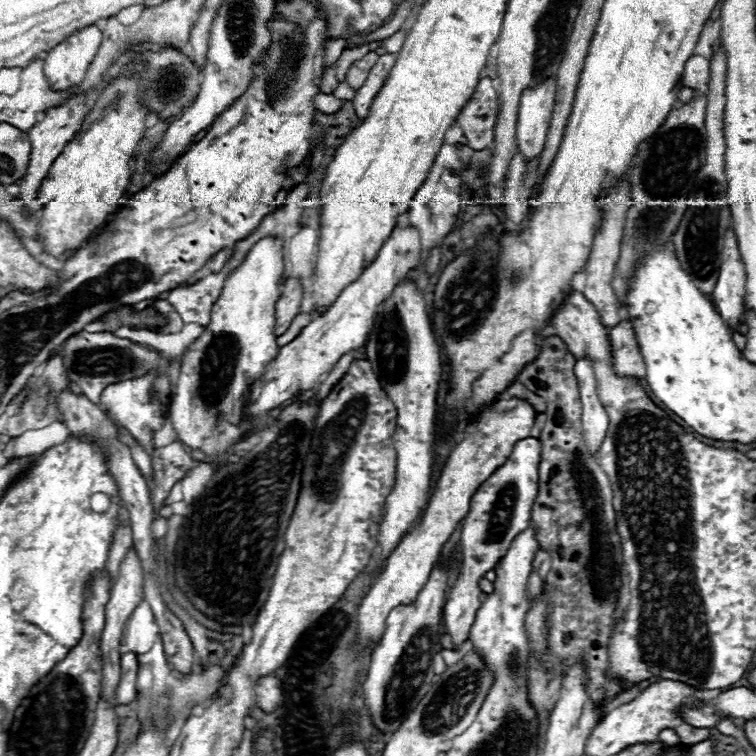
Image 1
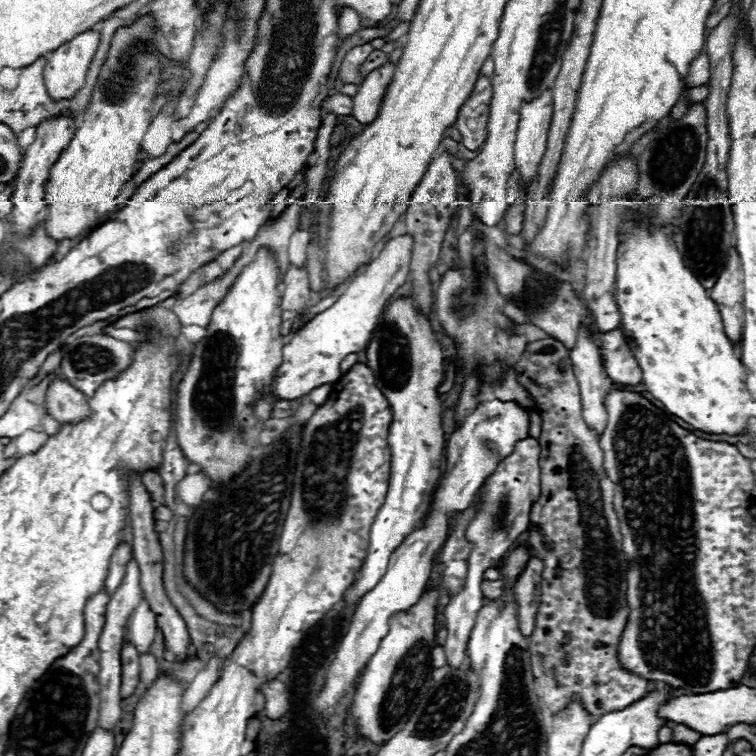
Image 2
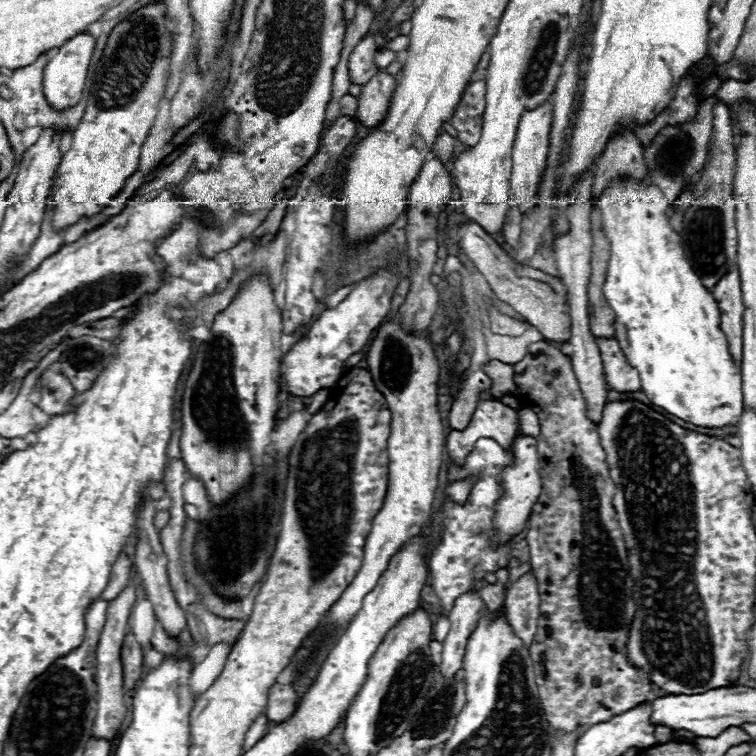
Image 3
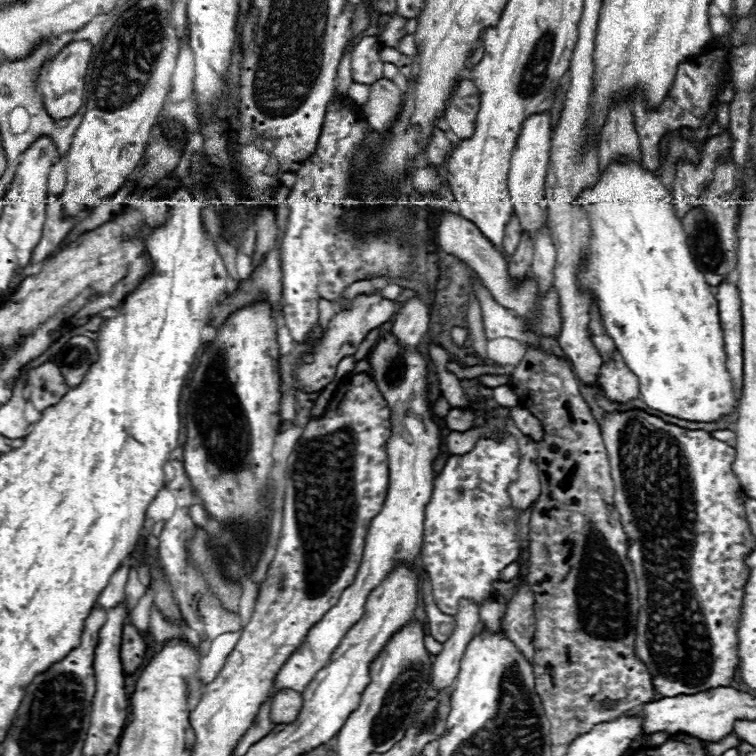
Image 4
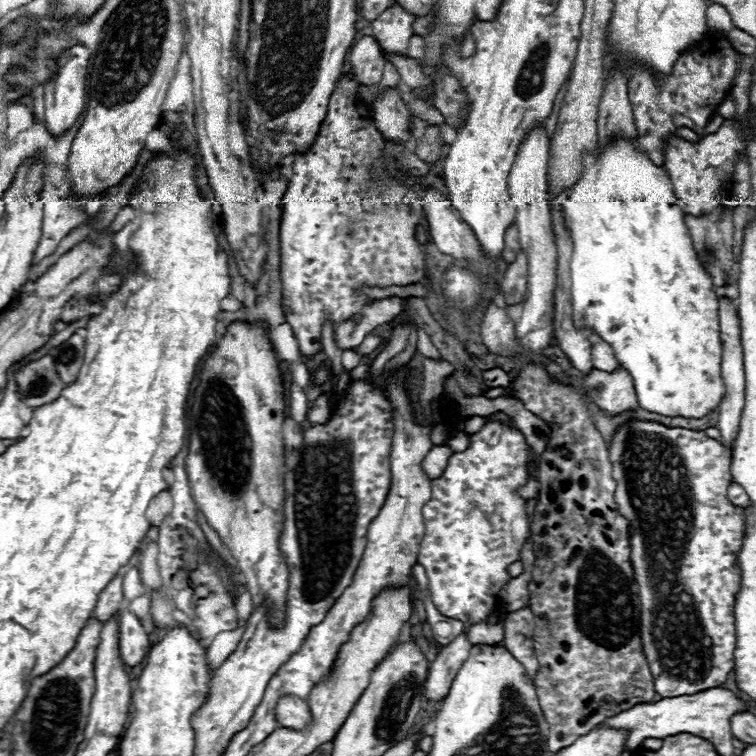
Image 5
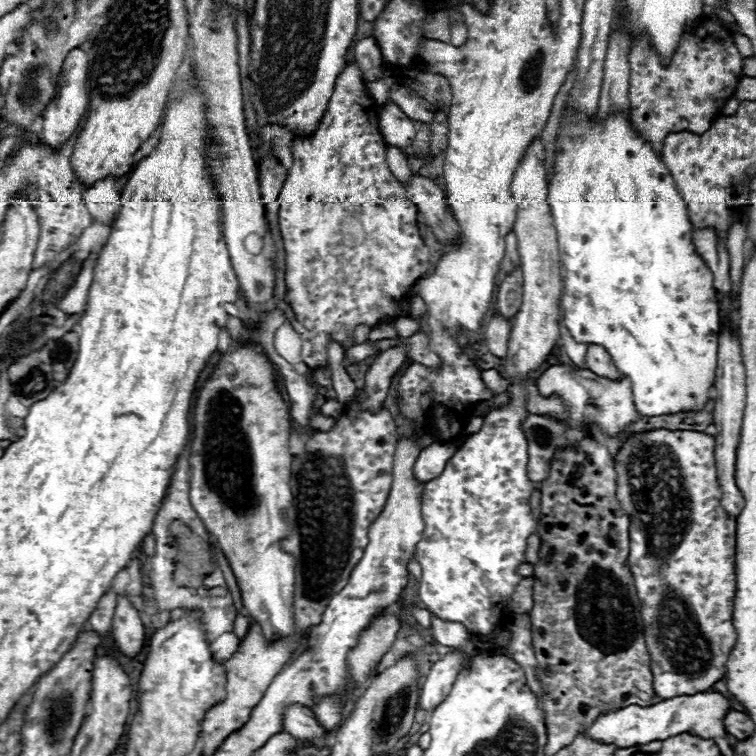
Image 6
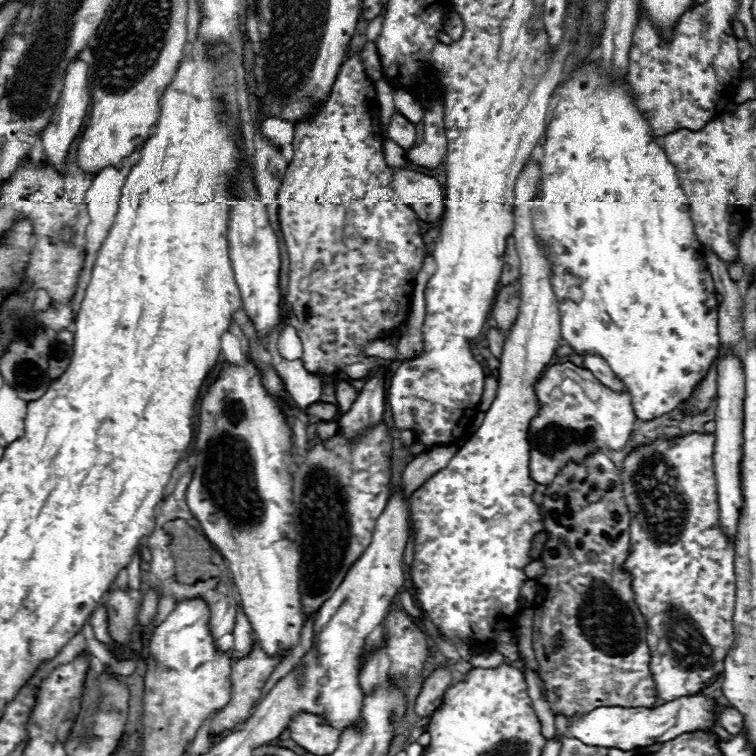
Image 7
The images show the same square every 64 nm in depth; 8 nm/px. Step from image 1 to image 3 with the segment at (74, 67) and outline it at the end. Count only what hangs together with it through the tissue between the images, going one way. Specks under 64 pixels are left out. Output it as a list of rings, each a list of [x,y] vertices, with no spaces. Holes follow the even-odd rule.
[[[78,34],[78,36],[70,38],[66,44],[62,44],[54,52],[54,56],[48,60],[48,64],[44,68],[42,86],[44,86],[44,96],[52,108],[64,110],[68,106],[74,106],[82,98],[82,90],[84,90],[90,58],[94,54],[94,46],[96,46],[96,38],[92,34]]]

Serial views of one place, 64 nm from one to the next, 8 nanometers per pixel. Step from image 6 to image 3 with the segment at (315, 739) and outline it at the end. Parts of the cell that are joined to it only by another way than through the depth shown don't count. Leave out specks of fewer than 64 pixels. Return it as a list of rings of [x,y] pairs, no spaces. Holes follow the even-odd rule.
[[[276,682],[268,690],[268,706],[264,714],[272,722],[282,722],[294,712],[294,704],[296,704],[296,692],[292,690],[292,686]]]

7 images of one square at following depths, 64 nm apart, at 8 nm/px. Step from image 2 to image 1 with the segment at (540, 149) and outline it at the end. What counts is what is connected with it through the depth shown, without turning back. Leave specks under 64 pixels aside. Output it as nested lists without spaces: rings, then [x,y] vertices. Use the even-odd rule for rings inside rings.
[[[556,76],[546,78],[542,84],[524,90],[518,108],[516,144],[526,160],[534,160],[542,152],[554,104],[556,104]]]

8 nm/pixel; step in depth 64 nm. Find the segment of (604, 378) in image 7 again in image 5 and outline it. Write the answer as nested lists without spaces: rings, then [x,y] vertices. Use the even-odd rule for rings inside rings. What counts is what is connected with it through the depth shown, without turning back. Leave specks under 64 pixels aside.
[[[594,332],[588,334],[588,340],[590,340],[590,346],[592,346],[592,362],[594,362],[594,368],[612,372],[612,370],[618,366],[612,346],[608,346],[608,342],[604,342],[604,340],[602,340],[598,334],[594,334]]]

